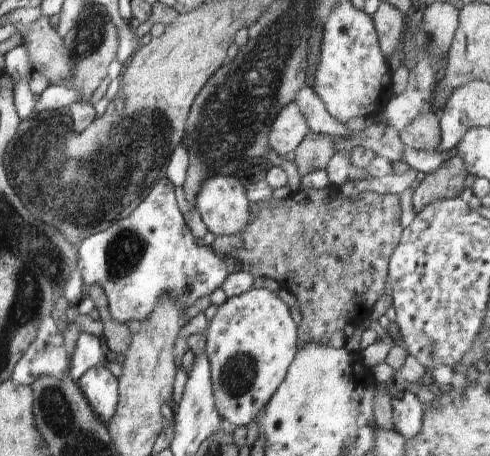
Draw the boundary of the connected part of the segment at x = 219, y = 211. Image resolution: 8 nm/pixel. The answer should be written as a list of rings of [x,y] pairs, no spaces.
[[[214,175],[203,180],[199,193],[195,198],[195,209],[202,222],[214,236],[237,235],[249,223],[250,209],[246,189],[237,178],[232,176]]]

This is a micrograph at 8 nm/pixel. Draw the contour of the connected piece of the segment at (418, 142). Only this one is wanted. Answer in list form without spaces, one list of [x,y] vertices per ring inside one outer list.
[[[434,110],[422,111],[399,135],[406,147],[436,151],[441,139],[439,113]]]

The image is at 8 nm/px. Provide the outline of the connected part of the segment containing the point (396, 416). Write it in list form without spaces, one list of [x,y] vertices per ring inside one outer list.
[[[404,388],[400,397],[391,399],[391,405],[394,430],[406,440],[416,436],[416,433],[422,429],[425,403],[420,402],[414,393]]]

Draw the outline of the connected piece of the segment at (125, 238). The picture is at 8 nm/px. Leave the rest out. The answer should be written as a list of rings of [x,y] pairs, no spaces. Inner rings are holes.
[[[165,176],[128,217],[84,239],[77,269],[86,286],[101,286],[113,321],[126,324],[130,320],[144,321],[162,295],[171,295],[186,310],[198,298],[220,288],[229,274],[240,271],[237,260],[218,256],[211,246],[198,246],[193,240],[179,209],[175,186]]]

